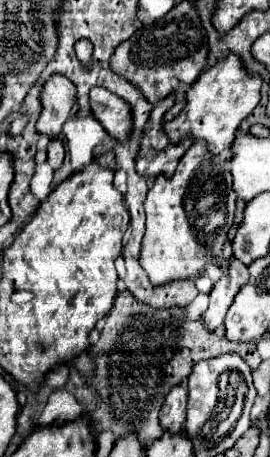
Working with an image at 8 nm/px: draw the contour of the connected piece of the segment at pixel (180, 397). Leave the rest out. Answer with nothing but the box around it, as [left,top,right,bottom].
[160,386,188,432]

